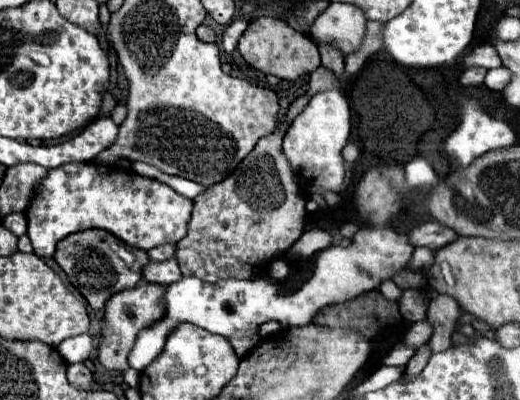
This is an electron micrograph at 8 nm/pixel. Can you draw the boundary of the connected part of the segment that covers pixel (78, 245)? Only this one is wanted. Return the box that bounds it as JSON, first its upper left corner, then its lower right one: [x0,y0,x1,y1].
[54,230,176,310]

